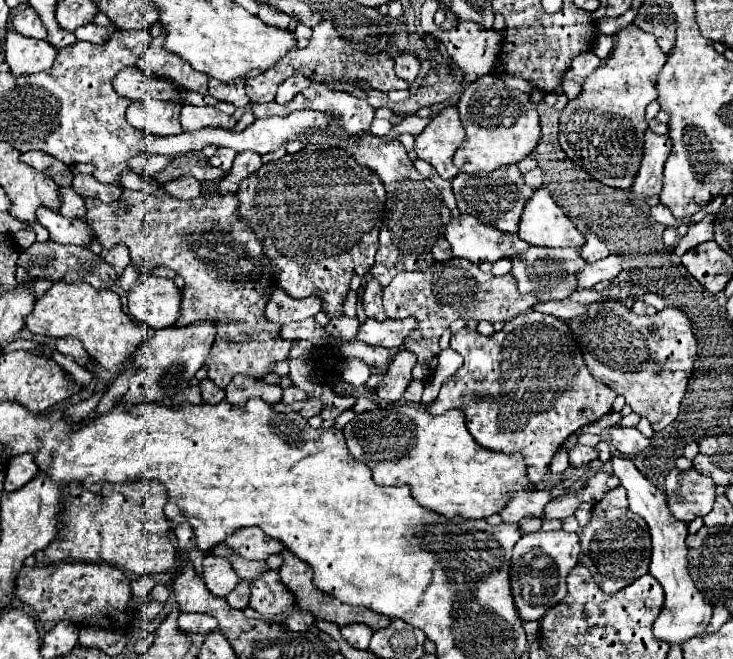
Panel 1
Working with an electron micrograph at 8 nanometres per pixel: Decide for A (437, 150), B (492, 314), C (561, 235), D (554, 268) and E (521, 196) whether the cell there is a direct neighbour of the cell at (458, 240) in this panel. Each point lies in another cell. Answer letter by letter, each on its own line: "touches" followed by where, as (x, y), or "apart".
A: apart
B: touches (466, 259)
C: touches (522, 239)
D: touches (521, 252)
E: touches (488, 224)

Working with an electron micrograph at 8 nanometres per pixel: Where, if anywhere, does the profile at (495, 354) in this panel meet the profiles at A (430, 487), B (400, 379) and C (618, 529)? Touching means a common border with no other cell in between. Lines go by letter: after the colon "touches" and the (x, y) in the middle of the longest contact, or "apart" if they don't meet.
A: touches (481, 444)
B: apart
C: apart

